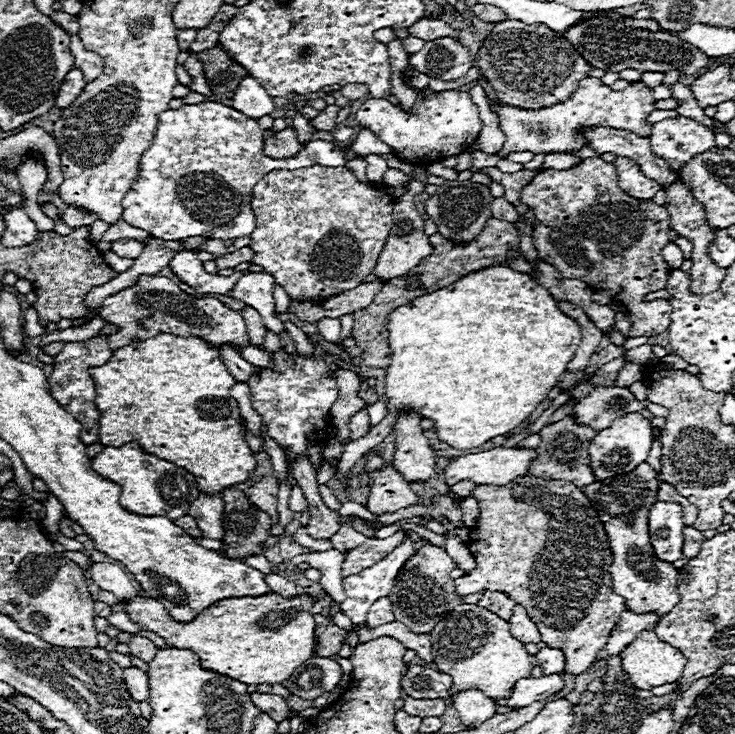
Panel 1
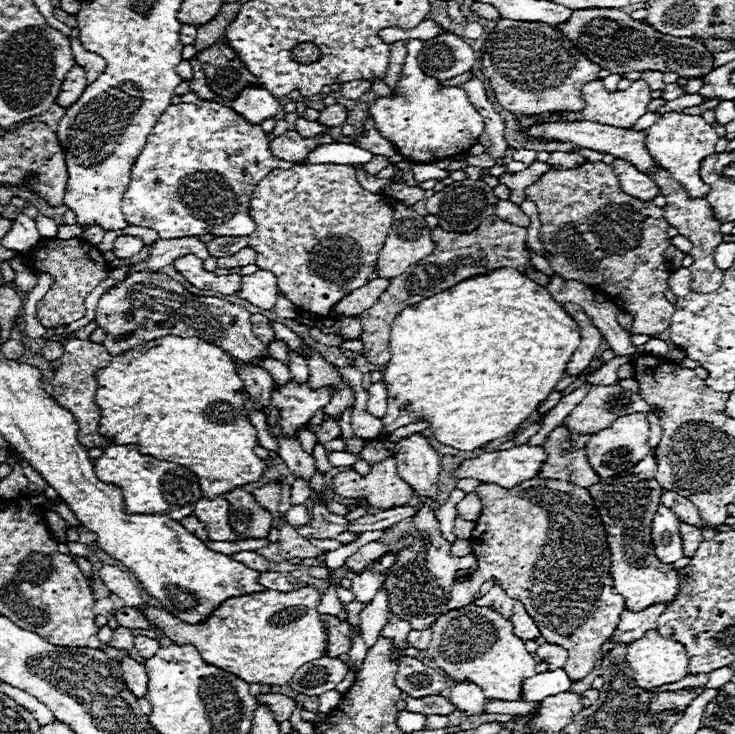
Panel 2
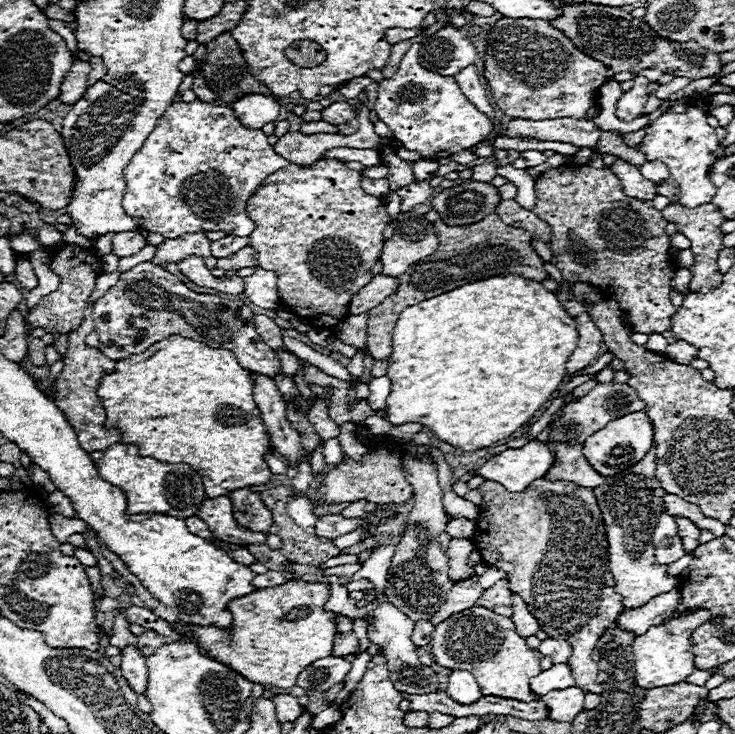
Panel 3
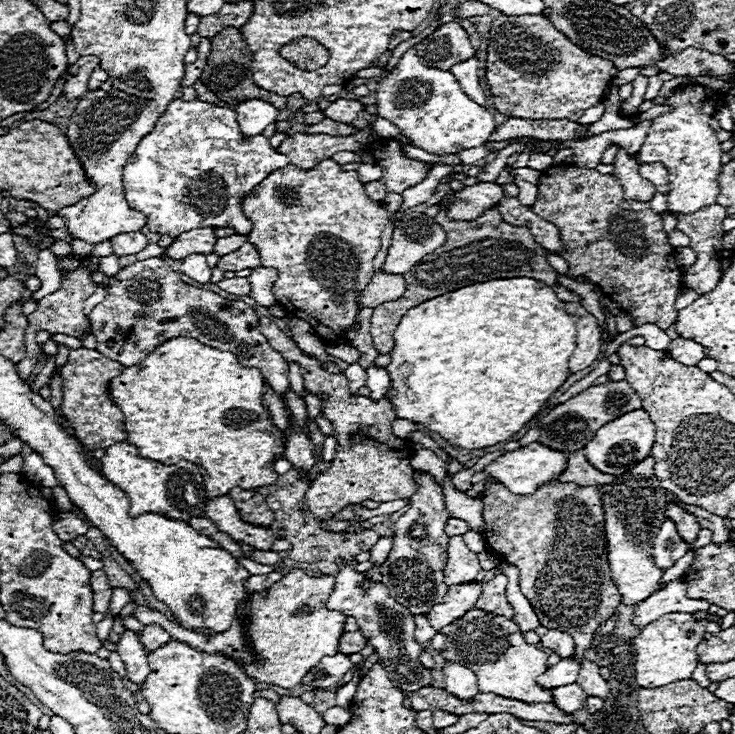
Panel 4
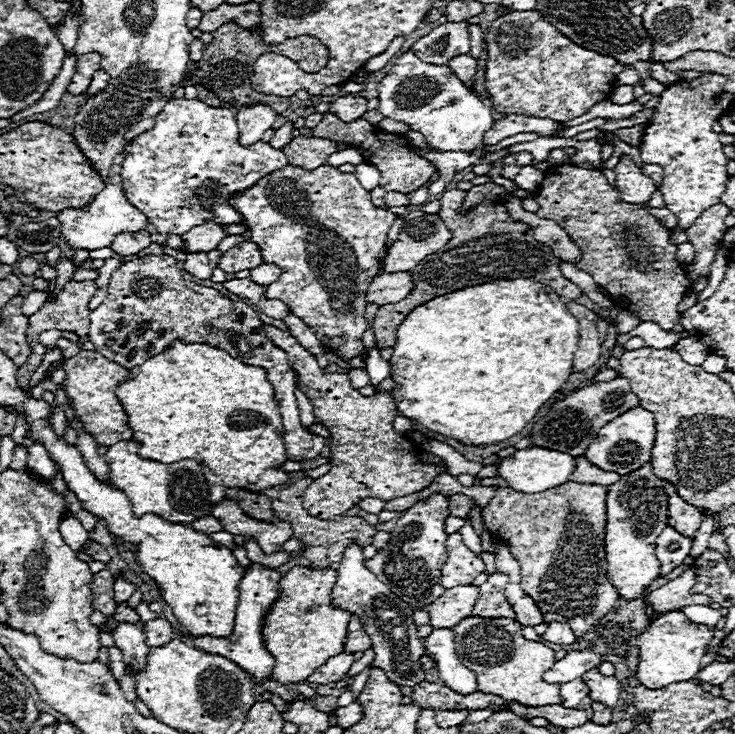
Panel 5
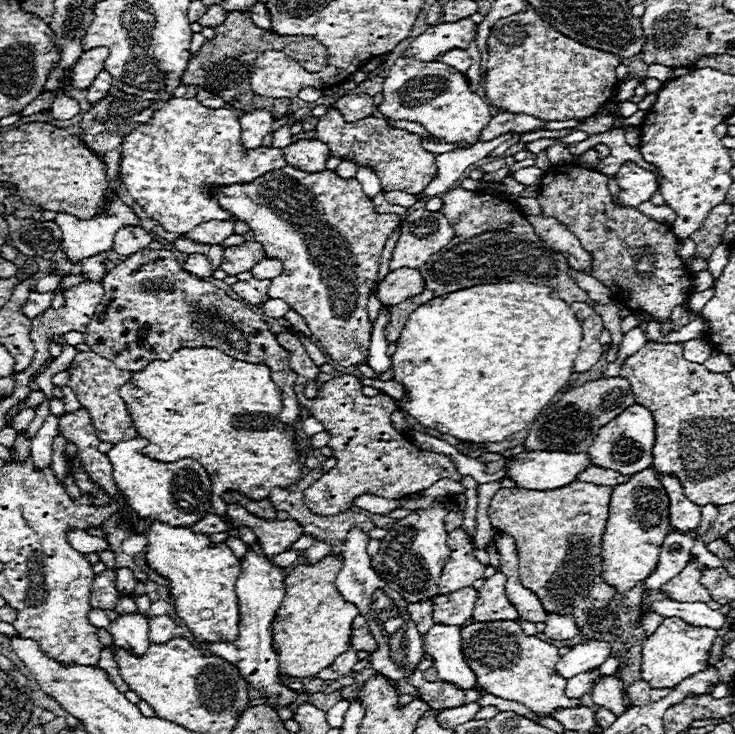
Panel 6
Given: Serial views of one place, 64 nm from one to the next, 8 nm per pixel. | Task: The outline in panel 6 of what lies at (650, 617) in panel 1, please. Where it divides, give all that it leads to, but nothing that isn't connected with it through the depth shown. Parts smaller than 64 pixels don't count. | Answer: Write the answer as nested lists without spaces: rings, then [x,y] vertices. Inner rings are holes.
[[[692,560],[682,572],[680,576],[676,576],[674,580],[670,580],[666,584],[666,590],[668,596],[672,596],[672,600],[700,600],[700,602],[710,602],[712,596],[710,592],[700,586],[700,578],[702,578],[702,570],[706,566],[702,562],[696,562]]]

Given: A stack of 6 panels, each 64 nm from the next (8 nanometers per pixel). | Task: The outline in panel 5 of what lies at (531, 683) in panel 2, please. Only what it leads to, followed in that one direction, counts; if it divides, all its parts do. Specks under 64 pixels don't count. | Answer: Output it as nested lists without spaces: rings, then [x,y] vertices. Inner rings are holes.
[[[570,650],[562,660],[558,660],[546,674],[544,680],[548,682],[568,682],[580,678],[584,672],[600,666],[600,654],[592,650]]]

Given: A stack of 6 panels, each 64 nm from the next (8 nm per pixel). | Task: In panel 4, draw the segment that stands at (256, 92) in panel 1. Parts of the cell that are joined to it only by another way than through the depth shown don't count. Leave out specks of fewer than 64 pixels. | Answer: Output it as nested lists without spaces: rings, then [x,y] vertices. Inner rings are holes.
[[[244,100],[244,104],[236,106],[236,120],[244,136],[262,134],[264,128],[276,122],[278,110],[264,100]]]

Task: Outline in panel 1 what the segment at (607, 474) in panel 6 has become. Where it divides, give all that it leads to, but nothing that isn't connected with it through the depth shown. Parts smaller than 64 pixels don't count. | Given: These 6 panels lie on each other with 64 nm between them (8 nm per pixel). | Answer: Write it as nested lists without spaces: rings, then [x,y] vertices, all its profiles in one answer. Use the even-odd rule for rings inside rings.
[[[566,416],[564,420],[544,426],[540,430],[542,442],[536,450],[540,450],[540,456],[536,458],[536,464],[532,464],[530,474],[536,478],[546,478],[546,480],[566,480],[566,482],[574,482],[578,488],[584,488],[592,482],[596,482],[594,472],[590,468],[590,458],[588,458],[588,444],[590,440],[596,436],[596,432],[592,428],[584,428],[578,426],[570,416]]]

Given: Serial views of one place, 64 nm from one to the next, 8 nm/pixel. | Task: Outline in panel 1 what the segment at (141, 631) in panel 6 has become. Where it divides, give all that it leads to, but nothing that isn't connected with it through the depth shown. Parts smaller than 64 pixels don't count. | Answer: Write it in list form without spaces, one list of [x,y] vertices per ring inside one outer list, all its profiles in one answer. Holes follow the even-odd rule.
[[[136,666],[124,668],[124,682],[126,682],[128,692],[132,692],[132,698],[136,702],[148,698],[148,694],[150,694],[148,692],[148,676],[140,668],[136,668]]]

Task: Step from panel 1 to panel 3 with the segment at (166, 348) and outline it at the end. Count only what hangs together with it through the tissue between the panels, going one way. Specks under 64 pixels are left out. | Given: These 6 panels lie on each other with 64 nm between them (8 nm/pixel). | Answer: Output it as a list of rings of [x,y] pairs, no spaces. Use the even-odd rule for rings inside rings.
[[[168,336],[152,344],[148,352],[116,362],[116,372],[100,380],[100,396],[108,408],[108,428],[118,426],[122,430],[122,442],[140,446],[144,456],[168,464],[192,464],[192,468],[200,472],[208,498],[224,496],[232,492],[232,488],[266,484],[272,472],[264,460],[264,454],[272,452],[274,448],[268,428],[262,422],[260,410],[254,402],[254,380],[250,374],[252,370],[238,366],[236,356],[230,350],[210,348],[192,338]]]

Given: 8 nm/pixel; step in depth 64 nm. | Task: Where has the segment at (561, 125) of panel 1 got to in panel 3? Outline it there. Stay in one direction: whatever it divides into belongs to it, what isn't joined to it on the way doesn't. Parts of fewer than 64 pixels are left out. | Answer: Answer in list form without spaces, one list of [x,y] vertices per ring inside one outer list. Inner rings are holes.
[[[636,76],[634,78],[634,88],[626,94],[622,94],[622,98],[618,100],[618,106],[616,106],[616,116],[624,122],[630,122],[638,116],[644,114],[644,104],[648,100],[648,94],[646,94],[646,88],[648,88],[648,78],[644,76]]]

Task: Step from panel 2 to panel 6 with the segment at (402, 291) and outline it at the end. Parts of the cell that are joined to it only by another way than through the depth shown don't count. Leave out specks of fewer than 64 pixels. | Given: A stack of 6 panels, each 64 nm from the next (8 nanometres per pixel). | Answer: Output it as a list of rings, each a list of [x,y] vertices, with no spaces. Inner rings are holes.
[[[460,186],[448,190],[442,200],[442,212],[444,216],[448,216],[452,228],[456,228],[456,236],[452,238],[448,248],[440,250],[428,260],[428,264],[420,266],[420,272],[426,282],[424,292],[420,296],[414,296],[412,300],[406,300],[404,304],[392,306],[392,324],[386,332],[388,342],[396,342],[400,338],[400,332],[406,326],[410,314],[424,302],[448,292],[500,280],[528,280],[532,284],[556,288],[558,296],[568,304],[580,300],[592,306],[598,304],[590,300],[588,294],[578,288],[576,280],[568,274],[568,260],[560,252],[552,252],[552,248],[548,248],[548,244],[538,238],[534,226],[524,216],[516,214],[516,206],[512,202],[504,202],[488,192],[464,190]]]

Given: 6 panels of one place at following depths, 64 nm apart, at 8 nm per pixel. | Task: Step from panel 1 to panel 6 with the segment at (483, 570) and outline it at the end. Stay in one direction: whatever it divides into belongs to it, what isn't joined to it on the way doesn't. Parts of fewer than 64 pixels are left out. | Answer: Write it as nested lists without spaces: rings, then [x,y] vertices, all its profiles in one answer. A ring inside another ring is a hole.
[[[588,482],[568,484],[568,488],[558,490],[526,490],[526,488],[500,488],[496,496],[490,500],[488,518],[496,530],[508,532],[516,540],[518,556],[520,556],[520,580],[524,588],[532,588],[546,612],[572,612],[576,616],[578,628],[586,624],[588,612],[604,608],[616,588],[606,584],[602,574],[602,534],[608,520],[612,488],[596,486]],[[473,587],[462,588],[452,594],[440,594],[434,600],[434,622],[464,624],[473,614],[477,594]],[[616,676],[596,680],[596,684],[592,686],[592,700],[594,704],[608,708],[616,716],[620,716],[626,710],[622,702],[622,684]]]

